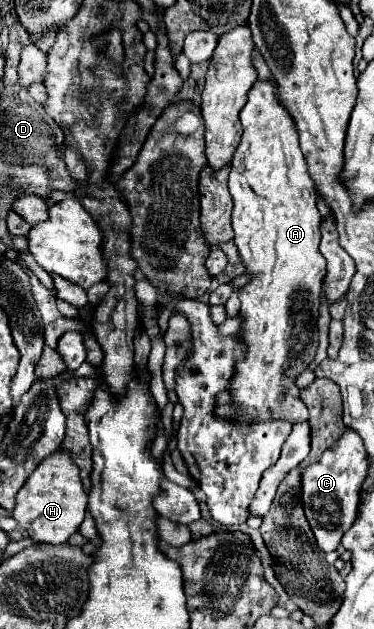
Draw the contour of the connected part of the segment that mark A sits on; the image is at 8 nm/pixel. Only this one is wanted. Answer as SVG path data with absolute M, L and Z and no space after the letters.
M256 81L252 85L252 89L248 91L248 101L244 105L244 109L240 111L240 121L242 121L242 141L234 153L234 161L232 161L232 169L230 169L230 179L228 179L228 187L230 187L230 195L234 201L234 209L232 209L232 227L234 227L234 243L238 247L242 265L246 267L246 275L250 275L250 281L240 287L238 297L240 297L240 309L238 309L238 317L240 317L240 331L238 331L238 341L242 341L242 345L246 345L246 357L242 361L238 361L236 365L236 373L230 379L228 385L228 393L232 397L232 407L236 409L236 415L230 415L228 421L230 423L258 423L258 421L266 421L266 419L284 419L290 421L292 425L298 421L306 421L308 419L308 409L300 399L300 389L296 385L296 377L314 361L316 357L316 349L318 349L318 307L320 307L320 289L322 289L322 279L326 275L326 261L318 251L318 243L320 243L320 219L322 215L316 209L316 187L314 181L308 175L306 169L306 161L304 155L300 151L298 145L298 131L296 125L290 117L290 113L276 101L274 97L274 85L268 81Z

